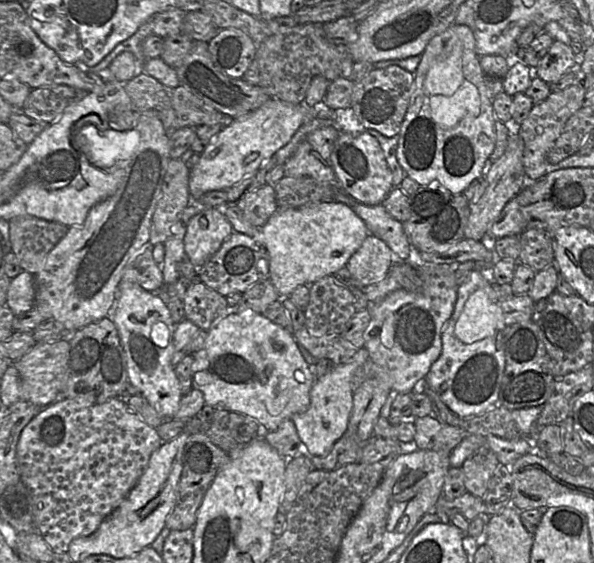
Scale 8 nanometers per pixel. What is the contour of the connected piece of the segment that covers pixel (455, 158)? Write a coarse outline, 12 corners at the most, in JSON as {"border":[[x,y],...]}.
{"border":[[466,25],[420,55],[396,157],[463,194],[497,121]]}

